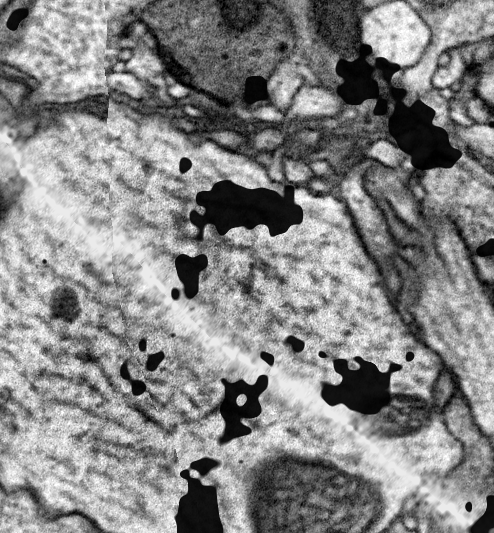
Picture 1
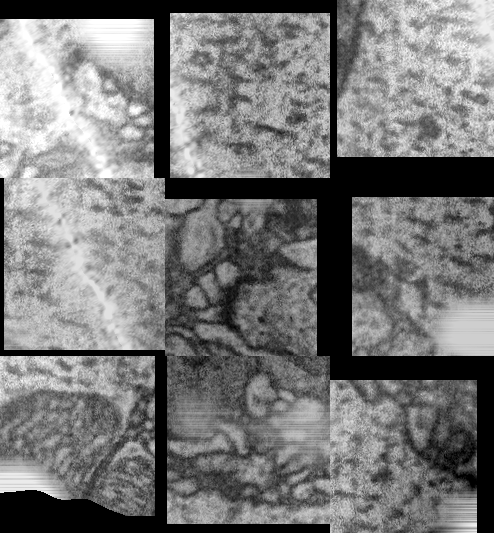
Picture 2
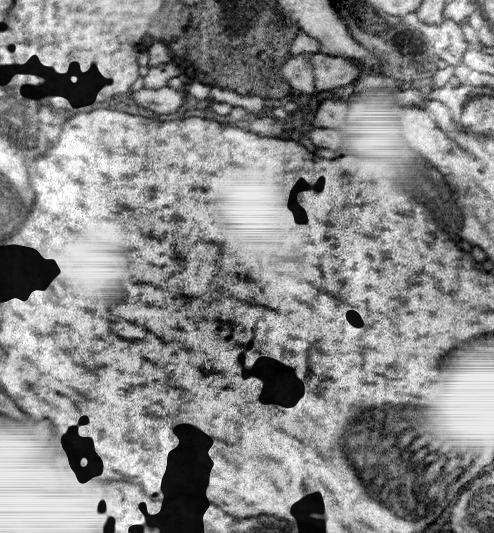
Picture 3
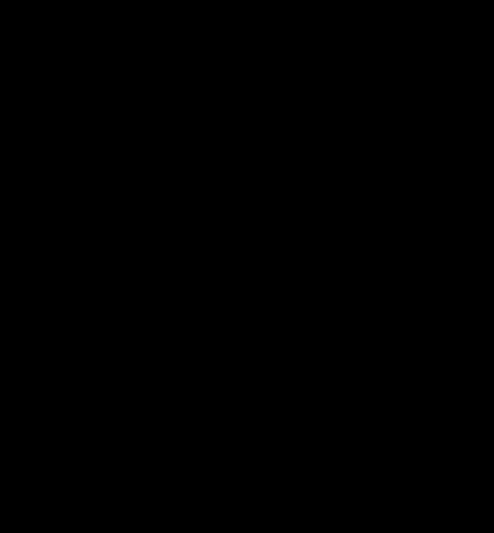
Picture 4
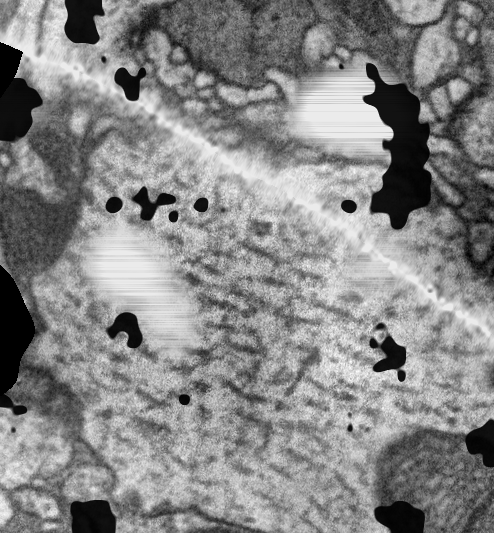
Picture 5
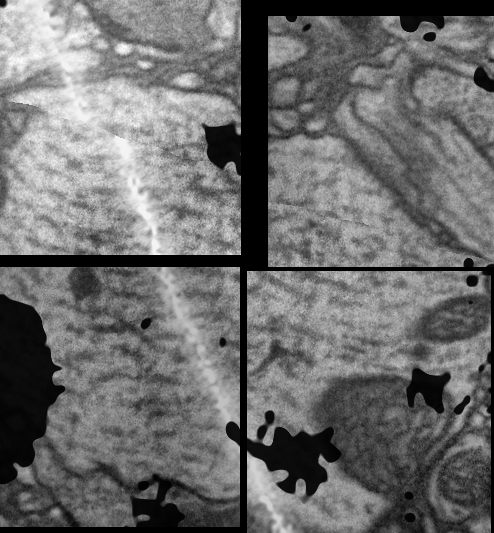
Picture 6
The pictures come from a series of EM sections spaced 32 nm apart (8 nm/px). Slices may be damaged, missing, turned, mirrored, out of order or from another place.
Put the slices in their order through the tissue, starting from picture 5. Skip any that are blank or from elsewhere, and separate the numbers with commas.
5, 2, 1, 6, 3

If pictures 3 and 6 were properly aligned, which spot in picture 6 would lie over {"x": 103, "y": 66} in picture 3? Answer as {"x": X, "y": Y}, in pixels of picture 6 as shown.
{"x": 37, "y": 40}

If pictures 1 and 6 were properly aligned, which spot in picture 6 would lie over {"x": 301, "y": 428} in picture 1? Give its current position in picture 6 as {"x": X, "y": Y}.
{"x": 355, "y": 353}

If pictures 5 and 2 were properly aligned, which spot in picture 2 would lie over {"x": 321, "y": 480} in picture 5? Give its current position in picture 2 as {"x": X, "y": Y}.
{"x": 116, "y": 287}

